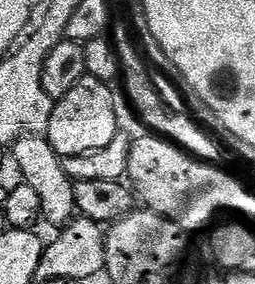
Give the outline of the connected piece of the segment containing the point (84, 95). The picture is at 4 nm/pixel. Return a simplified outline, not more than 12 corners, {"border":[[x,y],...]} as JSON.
{"border":[[86,76],[52,103],[47,139],[62,159],[119,133],[108,82]]}

